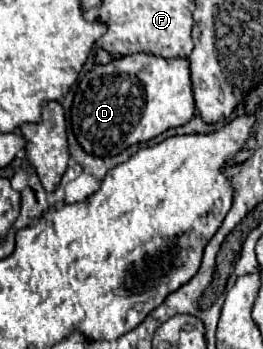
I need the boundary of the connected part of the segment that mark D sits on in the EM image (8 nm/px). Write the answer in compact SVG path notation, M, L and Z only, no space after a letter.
M135 53L127 57L113 59L107 65L95 65L81 81L75 91L75 101L71 109L73 131L81 143L81 147L99 157L115 155L129 145L149 141L171 127L185 125L195 115L195 99L193 99L193 85L189 75L189 61L187 59L163 59L149 53Z

